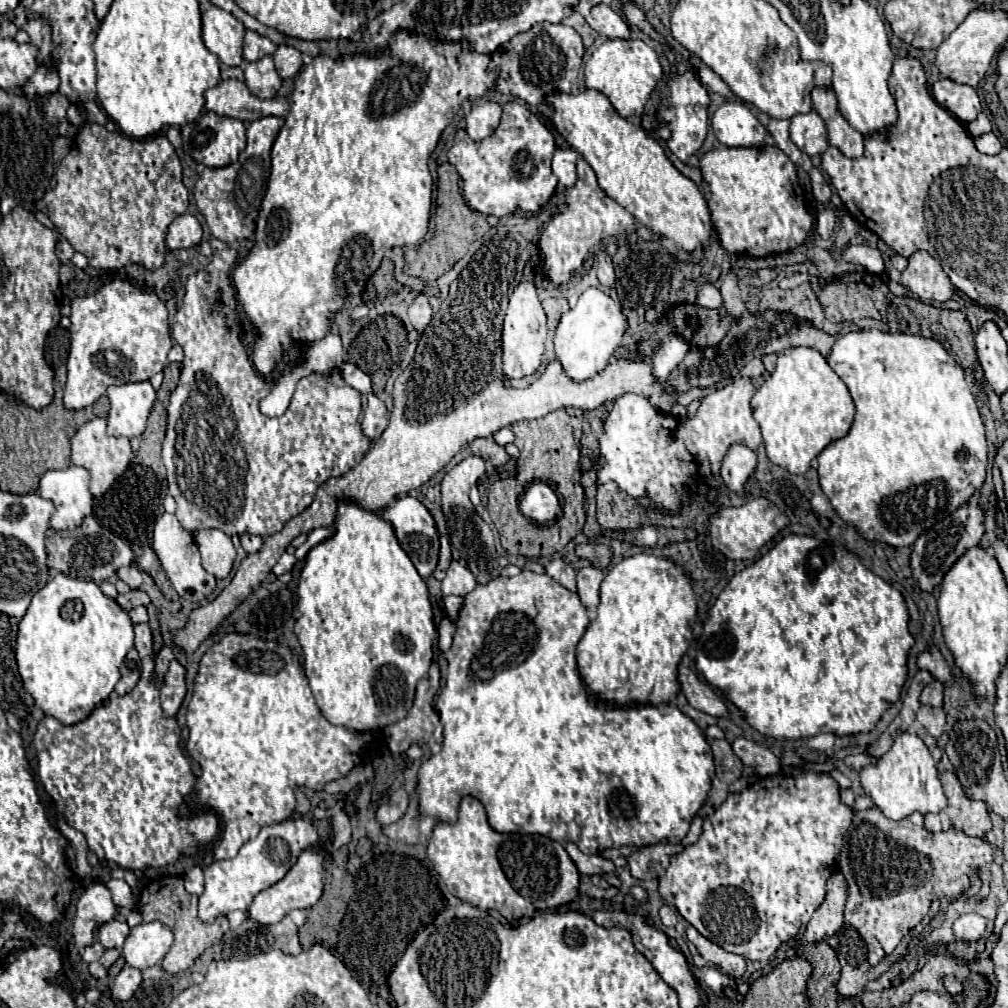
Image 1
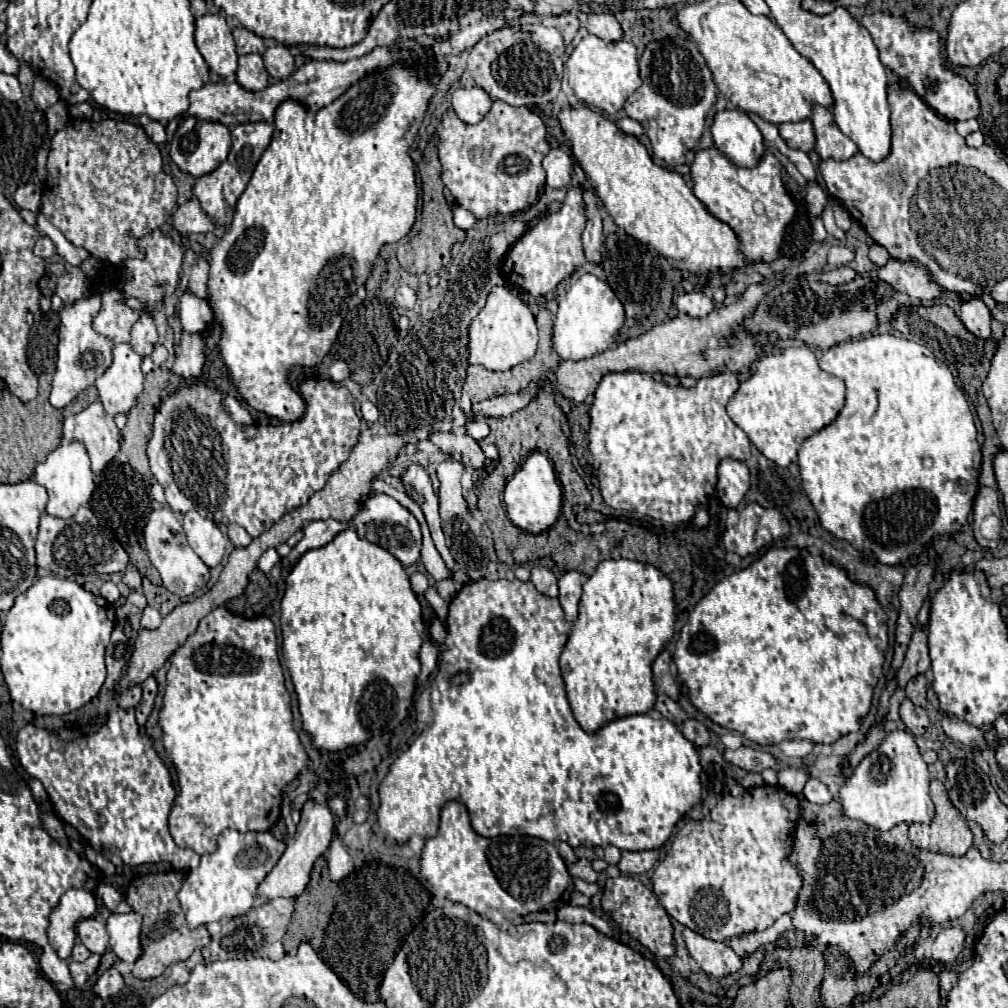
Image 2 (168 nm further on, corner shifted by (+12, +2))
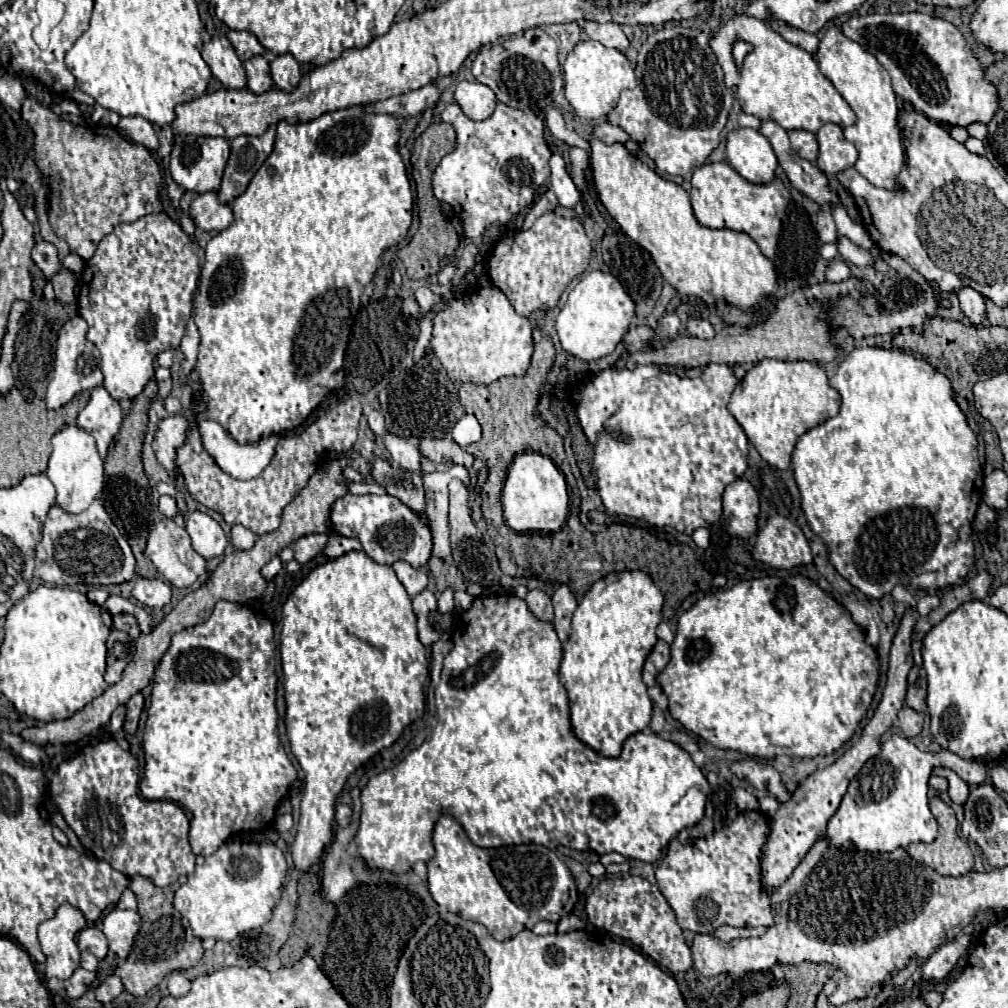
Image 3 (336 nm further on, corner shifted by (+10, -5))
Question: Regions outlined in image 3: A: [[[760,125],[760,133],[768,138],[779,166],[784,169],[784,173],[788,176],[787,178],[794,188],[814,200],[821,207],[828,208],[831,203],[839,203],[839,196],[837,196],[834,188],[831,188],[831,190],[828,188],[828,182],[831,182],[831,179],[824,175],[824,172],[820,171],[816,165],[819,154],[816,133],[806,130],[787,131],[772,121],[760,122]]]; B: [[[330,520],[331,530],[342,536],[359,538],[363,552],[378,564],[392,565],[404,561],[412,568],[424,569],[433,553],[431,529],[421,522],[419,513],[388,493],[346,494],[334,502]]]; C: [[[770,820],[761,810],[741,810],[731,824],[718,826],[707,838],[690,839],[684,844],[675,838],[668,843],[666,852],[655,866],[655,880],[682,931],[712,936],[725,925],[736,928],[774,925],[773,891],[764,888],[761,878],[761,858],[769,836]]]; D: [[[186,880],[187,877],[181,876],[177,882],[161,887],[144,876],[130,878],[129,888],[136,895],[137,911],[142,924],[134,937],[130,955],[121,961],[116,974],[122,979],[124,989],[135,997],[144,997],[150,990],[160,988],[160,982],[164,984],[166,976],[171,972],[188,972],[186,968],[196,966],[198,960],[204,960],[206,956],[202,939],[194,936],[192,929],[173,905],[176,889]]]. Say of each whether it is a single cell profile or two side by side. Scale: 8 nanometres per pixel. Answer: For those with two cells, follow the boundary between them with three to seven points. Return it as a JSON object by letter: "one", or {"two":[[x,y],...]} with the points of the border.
{"A":{"two":[[788,131],[789,145],[802,158],[815,164]]},"B":"one","C":"one","D":"one"}

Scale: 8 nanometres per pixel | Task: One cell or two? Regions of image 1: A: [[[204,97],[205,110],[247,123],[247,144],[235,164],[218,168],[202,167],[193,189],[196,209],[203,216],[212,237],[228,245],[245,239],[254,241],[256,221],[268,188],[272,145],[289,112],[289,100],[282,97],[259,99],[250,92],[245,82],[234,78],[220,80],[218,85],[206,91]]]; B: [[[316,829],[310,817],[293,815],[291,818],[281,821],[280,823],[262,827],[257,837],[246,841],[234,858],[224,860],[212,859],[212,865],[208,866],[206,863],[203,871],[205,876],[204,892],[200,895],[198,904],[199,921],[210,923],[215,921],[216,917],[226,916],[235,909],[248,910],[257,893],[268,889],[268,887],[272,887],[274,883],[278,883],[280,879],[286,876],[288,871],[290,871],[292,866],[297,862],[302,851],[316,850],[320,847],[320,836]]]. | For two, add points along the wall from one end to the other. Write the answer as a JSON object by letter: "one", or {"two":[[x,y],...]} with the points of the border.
{"A":{"two":[[284,118],[266,115],[256,117],[247,124]]},"B":"one"}

